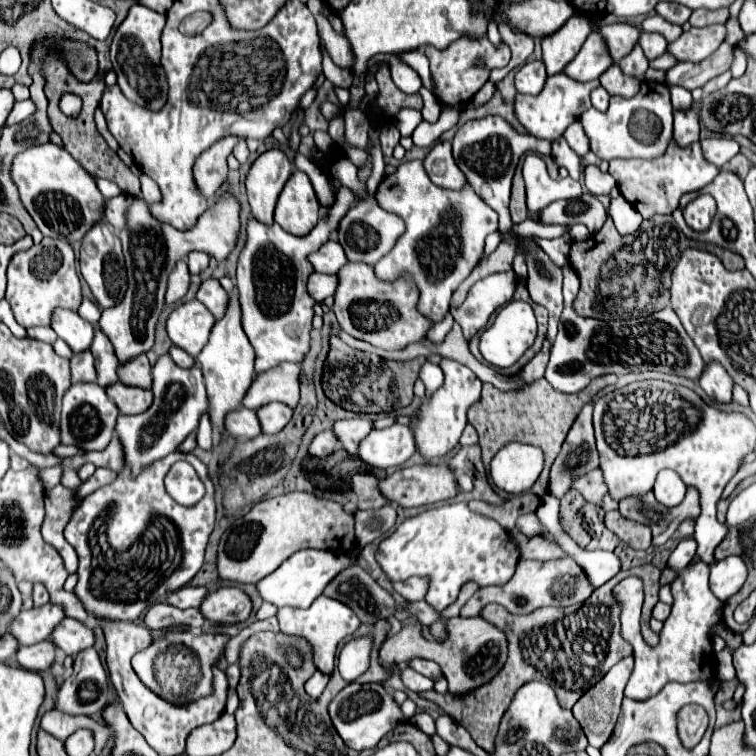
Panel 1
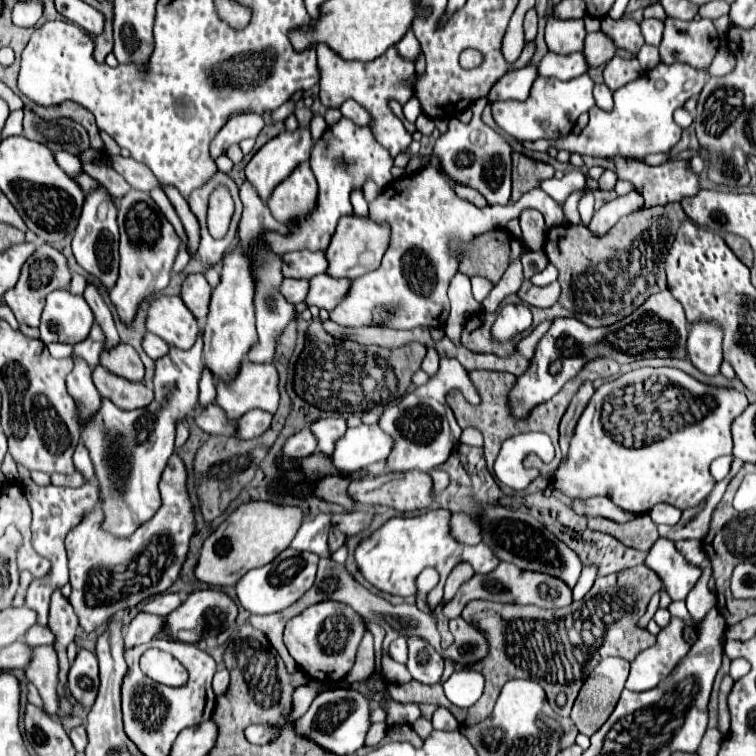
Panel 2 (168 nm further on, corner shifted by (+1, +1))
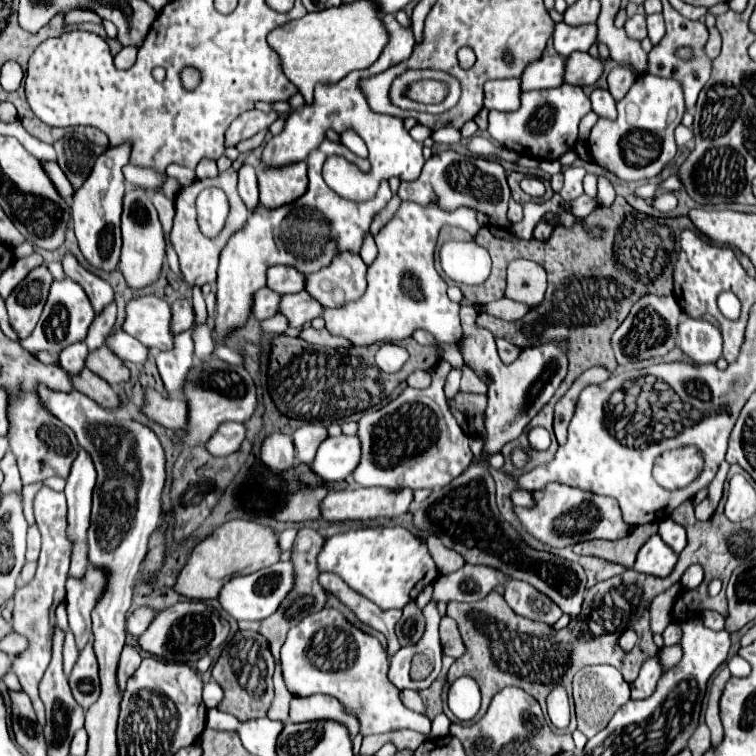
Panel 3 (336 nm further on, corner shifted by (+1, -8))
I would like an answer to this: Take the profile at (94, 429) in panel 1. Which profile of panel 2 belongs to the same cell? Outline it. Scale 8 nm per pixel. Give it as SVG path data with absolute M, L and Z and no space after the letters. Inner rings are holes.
M74 354L70 358L74 362L74 370L68 374L66 384L68 384L68 392L72 394L72 398L78 406L78 418L82 422L84 418L88 418L90 414L94 414L98 410L100 394L92 382L90 366L86 366L86 362L82 362L82 358L74 358Z

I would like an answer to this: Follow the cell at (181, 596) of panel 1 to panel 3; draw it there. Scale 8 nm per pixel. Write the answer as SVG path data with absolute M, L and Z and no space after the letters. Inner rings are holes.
M140 607L140 609L136 609L130 617L128 617L128 631L134 635L134 637L138 637L138 635L142 635L148 627L150 627L150 623L152 623L152 619L156 617L156 609L152 609L150 611L150 607Z

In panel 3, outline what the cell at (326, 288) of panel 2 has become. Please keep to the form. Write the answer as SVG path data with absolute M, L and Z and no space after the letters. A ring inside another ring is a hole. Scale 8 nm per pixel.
M300 291L294 295L282 295L282 315L288 317L290 327L302 327L304 323L320 317L324 313L324 307L308 295L308 291Z

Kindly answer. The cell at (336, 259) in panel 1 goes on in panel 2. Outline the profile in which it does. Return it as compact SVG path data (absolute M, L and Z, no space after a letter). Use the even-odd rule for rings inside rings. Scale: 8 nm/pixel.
M298 250L298 252L288 252L282 256L282 276L284 278L310 280L316 274L324 274L326 266L328 262L326 262L324 252Z

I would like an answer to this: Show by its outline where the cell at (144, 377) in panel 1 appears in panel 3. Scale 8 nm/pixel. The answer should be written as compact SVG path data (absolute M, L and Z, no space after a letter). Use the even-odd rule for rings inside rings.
M108 347L92 351L86 359L86 367L96 375L100 375L104 381L108 381L112 387L130 381L130 369Z

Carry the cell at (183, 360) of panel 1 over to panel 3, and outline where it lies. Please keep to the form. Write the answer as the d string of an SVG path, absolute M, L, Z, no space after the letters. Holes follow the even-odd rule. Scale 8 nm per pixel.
M114 331L110 335L110 339L106 341L106 345L118 353L118 357L126 363L136 363L142 365L148 359L148 349L146 345L142 345L138 339L126 335L124 331Z

